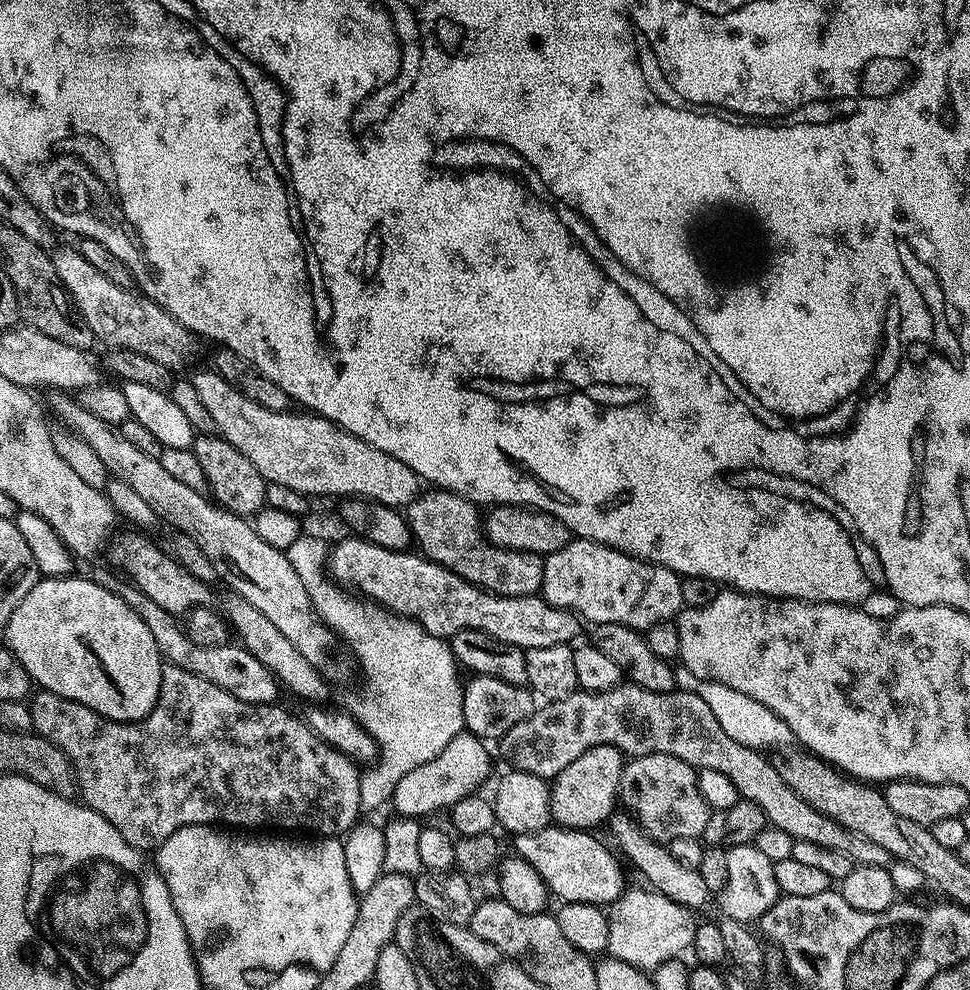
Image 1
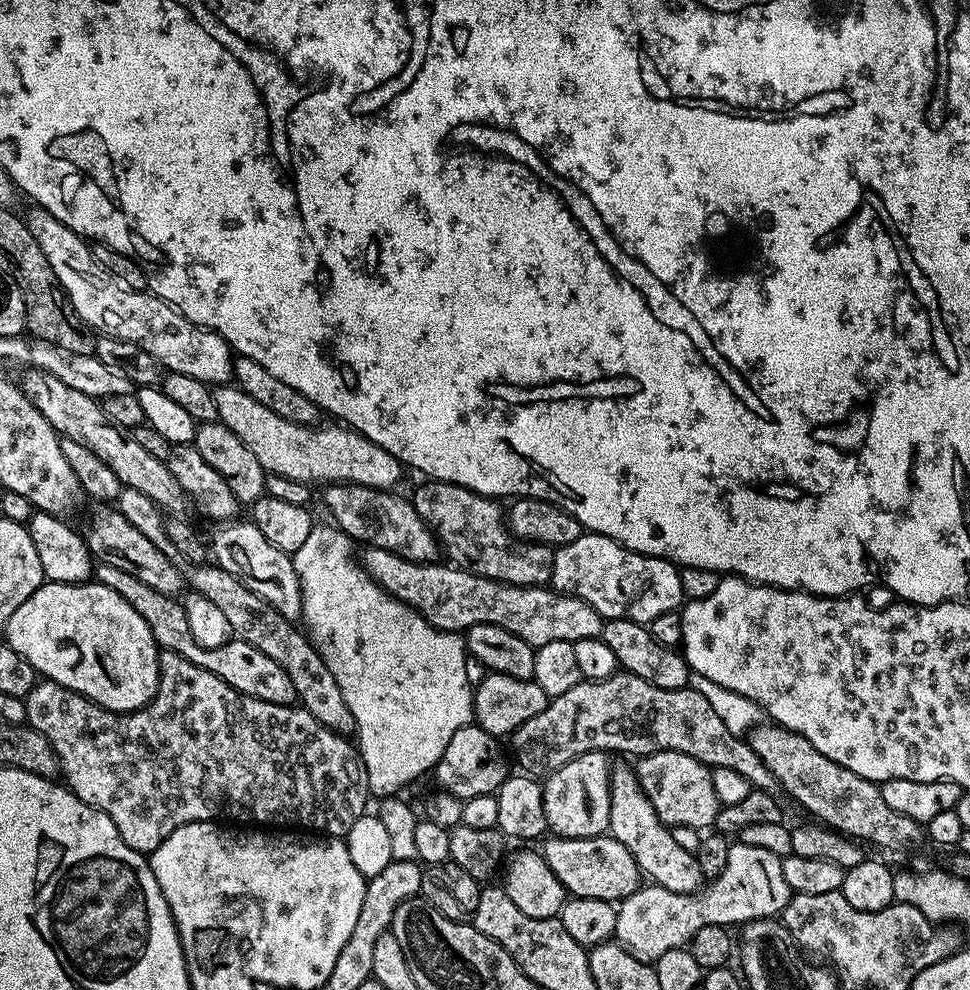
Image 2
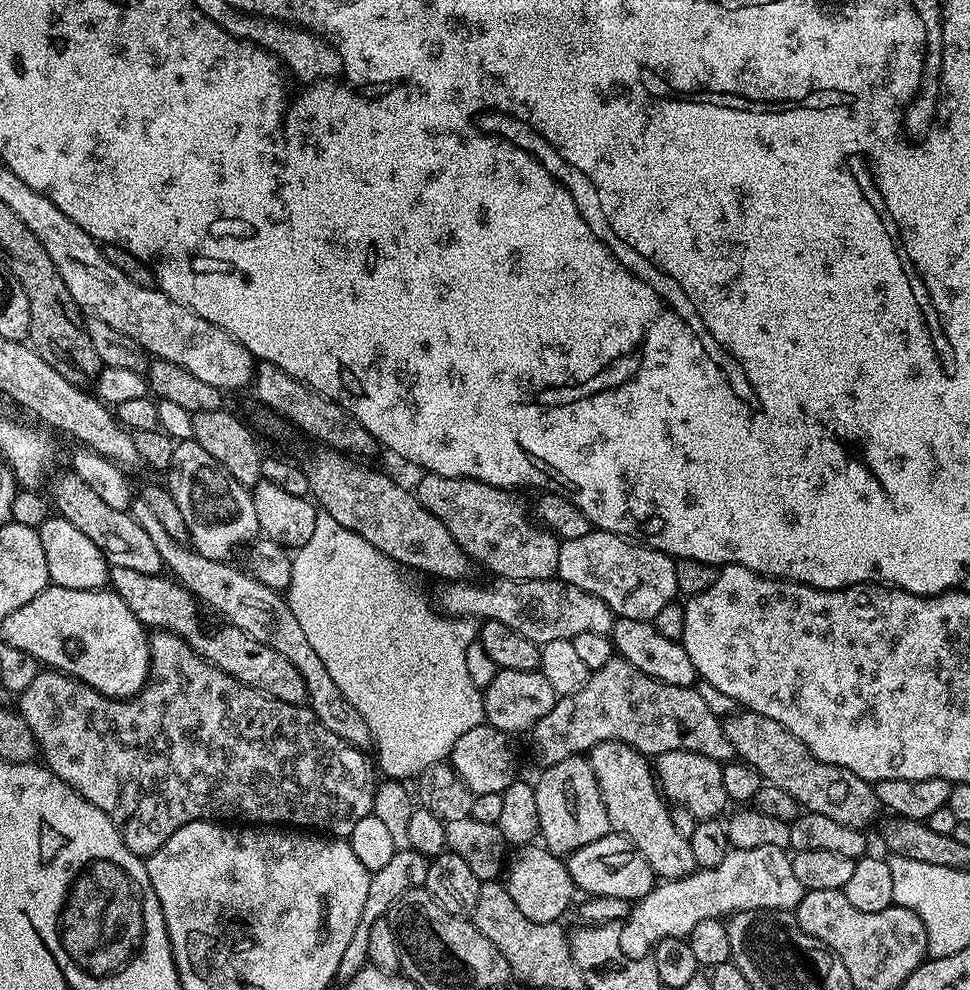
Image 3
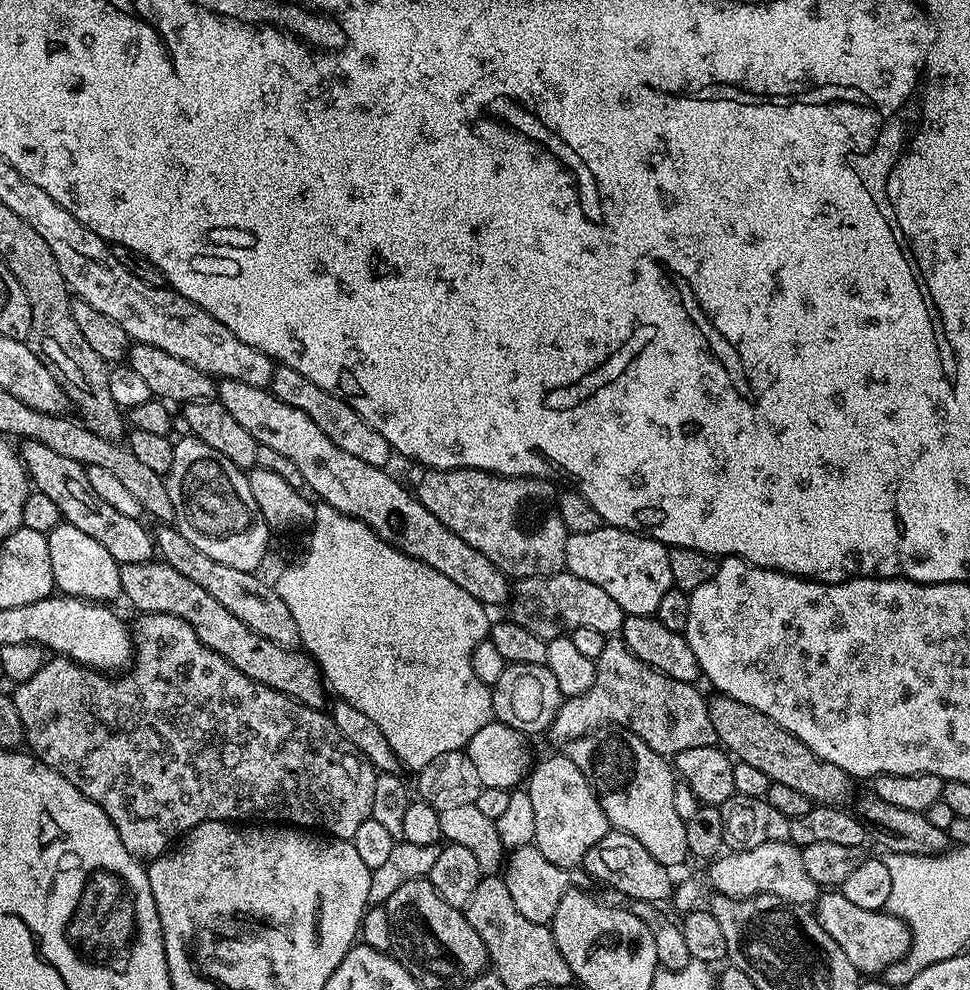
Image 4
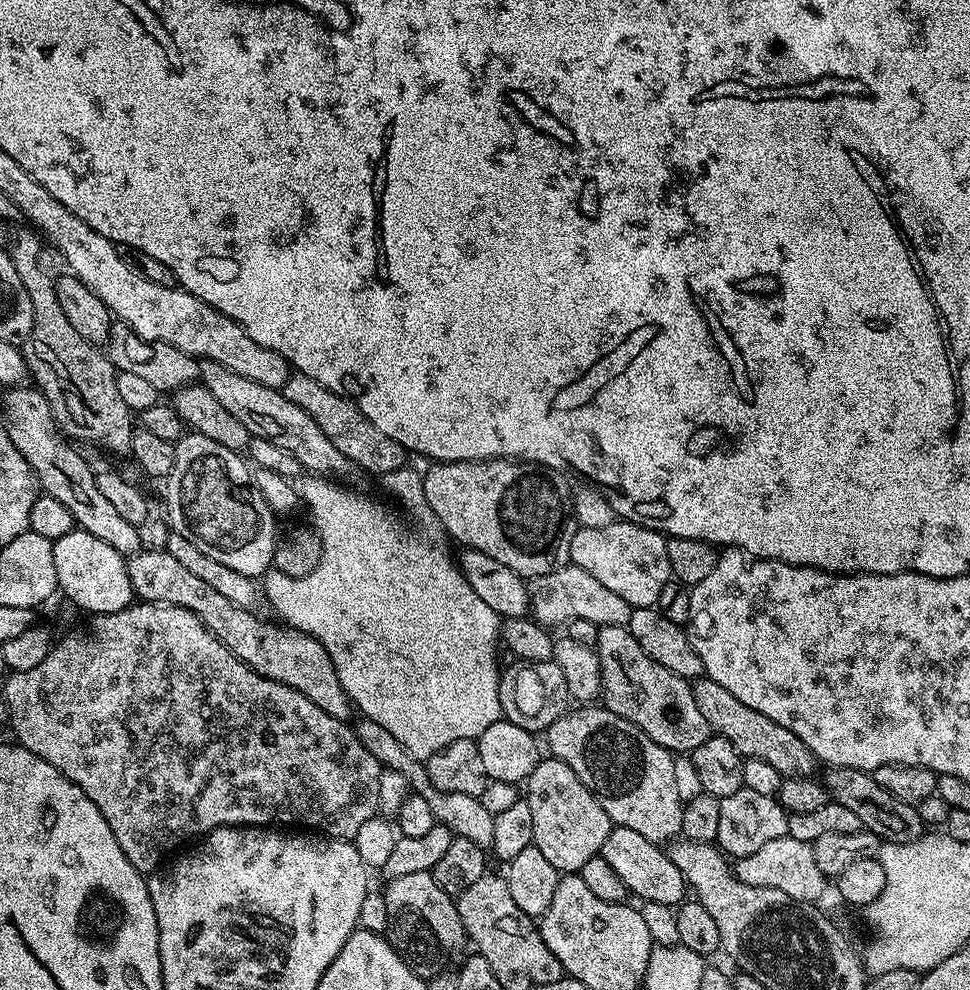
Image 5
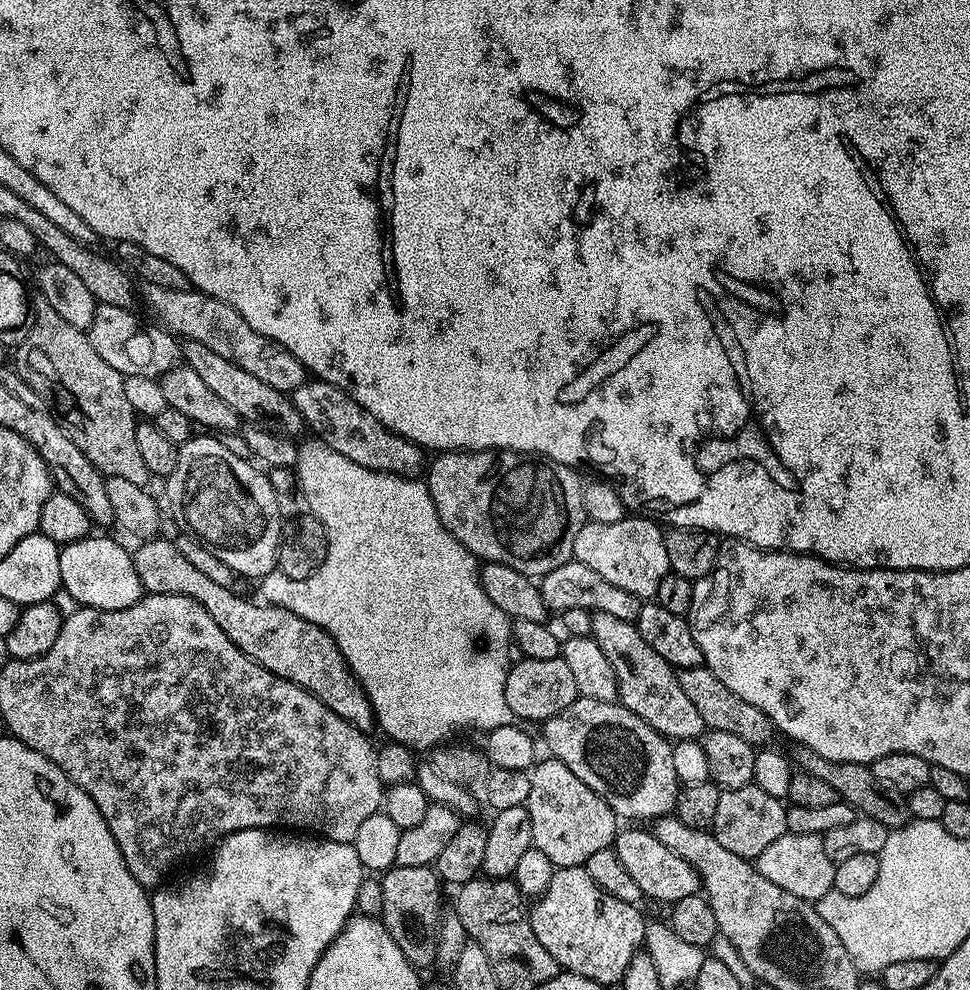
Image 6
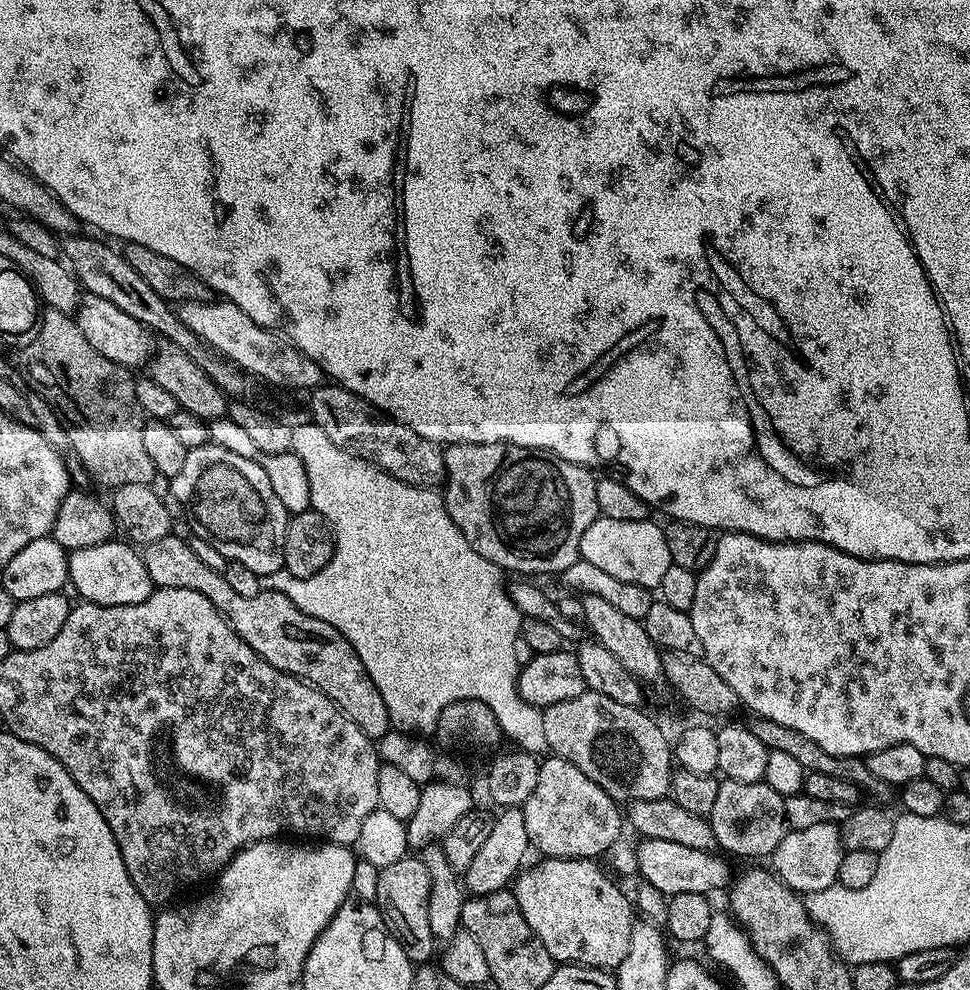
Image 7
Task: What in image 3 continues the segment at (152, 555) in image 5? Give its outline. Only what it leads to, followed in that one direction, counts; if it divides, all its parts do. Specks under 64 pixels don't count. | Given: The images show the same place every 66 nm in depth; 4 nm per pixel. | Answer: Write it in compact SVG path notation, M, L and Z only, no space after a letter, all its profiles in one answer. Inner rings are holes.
M118 566L109 571L108 584L111 591L116 592L118 598L122 598L122 602L126 602L126 606L130 606L134 618L138 618L145 629L167 630L176 633L202 659L208 660L214 666L218 666L223 672L230 674L238 682L242 682L251 688L256 688L259 692L265 692L267 696L272 696L276 700L290 702L291 704L304 704L307 701L306 686L302 682L302 674L298 674L298 670L294 670L294 662L286 662L286 658L282 658L282 654L278 654L278 650L270 650L270 646L266 646L262 642L250 638L250 634L246 634L237 628L220 626L224 628L218 629L217 632L207 632L200 625L200 612L202 613L202 608L196 597L192 596L190 590L183 588L171 575L157 574L151 576L150 574L138 574L138 570L129 570L127 566Z

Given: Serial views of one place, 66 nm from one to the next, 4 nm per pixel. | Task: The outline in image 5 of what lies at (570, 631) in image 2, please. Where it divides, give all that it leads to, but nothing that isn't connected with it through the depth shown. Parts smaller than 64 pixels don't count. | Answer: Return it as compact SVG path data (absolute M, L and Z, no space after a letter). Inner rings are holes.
M571 562L555 568L550 574L531 577L527 586L531 619L549 630L556 630L559 624L560 627L566 626L574 618L586 618L586 622L594 622L601 628L625 626L633 609L626 598L614 594L614 590L602 586L594 574L586 574L586 570Z

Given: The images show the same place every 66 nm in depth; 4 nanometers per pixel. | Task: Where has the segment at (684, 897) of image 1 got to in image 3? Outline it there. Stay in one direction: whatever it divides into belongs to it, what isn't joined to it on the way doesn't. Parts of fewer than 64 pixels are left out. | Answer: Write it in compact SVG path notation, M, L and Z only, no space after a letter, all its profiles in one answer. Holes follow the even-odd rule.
M607 740L598 742L586 758L594 770L594 778L598 778L598 790L606 806L609 825L644 855L657 877L681 880L697 871L694 850L690 850L690 842L674 827L672 808L660 791L649 757L626 742Z

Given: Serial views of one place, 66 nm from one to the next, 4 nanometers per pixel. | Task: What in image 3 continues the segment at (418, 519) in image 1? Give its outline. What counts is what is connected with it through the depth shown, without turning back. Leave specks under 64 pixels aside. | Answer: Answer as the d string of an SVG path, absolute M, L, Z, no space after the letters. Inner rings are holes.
M424 472L421 480L414 485L416 497L426 506L446 530L462 546L462 550L477 565L489 568L493 577L501 580L551 580L558 570L558 550L561 541L553 536L547 528L540 527L533 517L524 509L515 491L507 488L495 488L481 480L467 480L466 478L446 478L433 472Z

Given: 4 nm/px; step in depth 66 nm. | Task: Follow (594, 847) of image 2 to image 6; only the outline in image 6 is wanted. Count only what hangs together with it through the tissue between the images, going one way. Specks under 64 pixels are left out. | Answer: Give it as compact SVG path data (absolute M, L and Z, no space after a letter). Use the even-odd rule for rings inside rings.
M628 826L625 830L617 831L614 841L614 849L618 859L630 877L634 878L634 883L641 891L644 898L657 900L660 904L671 906L677 904L682 898L690 898L701 891L700 876L686 862L686 858L678 858L674 850L669 850L658 842L658 838L652 835L651 831L642 829L640 826Z

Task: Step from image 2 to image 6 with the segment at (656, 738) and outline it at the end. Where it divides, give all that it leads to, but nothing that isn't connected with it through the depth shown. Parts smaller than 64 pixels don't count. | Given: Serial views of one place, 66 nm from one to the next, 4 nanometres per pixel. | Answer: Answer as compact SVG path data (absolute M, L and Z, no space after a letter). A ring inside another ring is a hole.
M592 613L592 639L598 642L606 662L616 675L616 694L619 703L626 706L642 722L646 722L658 734L668 737L669 741L695 740L705 735L706 729L702 722L702 714L694 710L690 698L680 685L677 669L657 654L642 638L635 623L622 618L614 618L614 614Z

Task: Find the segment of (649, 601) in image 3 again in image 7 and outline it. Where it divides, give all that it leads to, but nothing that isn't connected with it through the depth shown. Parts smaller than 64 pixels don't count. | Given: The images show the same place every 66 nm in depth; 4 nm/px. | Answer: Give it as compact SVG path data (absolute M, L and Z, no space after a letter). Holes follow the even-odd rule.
M597 515L596 520L586 526L586 534L582 534L580 559L598 566L598 570L606 570L606 574L614 578L622 578L622 582L634 582L649 590L659 589L662 574L666 574L673 563L663 527L654 520L618 522L618 518Z

